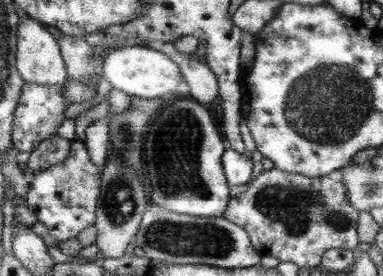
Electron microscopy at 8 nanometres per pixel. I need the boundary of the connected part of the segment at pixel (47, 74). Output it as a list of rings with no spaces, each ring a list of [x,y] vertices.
[[[22,19],[18,31],[18,71],[25,83],[57,86],[69,79],[61,44],[37,20]]]

